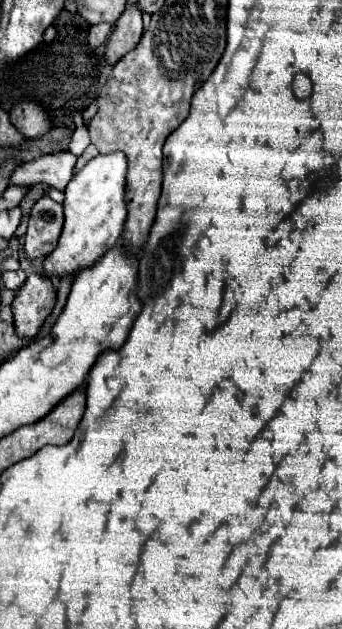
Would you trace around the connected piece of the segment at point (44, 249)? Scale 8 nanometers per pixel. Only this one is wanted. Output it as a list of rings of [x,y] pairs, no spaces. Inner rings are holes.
[[[41,198],[31,214],[25,234],[25,254],[29,258],[45,258],[57,246],[63,228],[63,206],[51,198]]]

